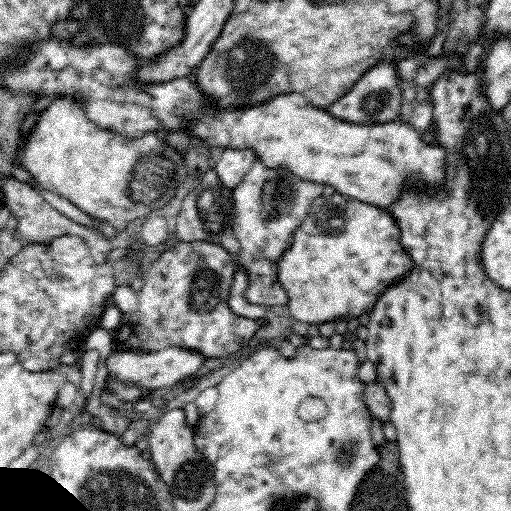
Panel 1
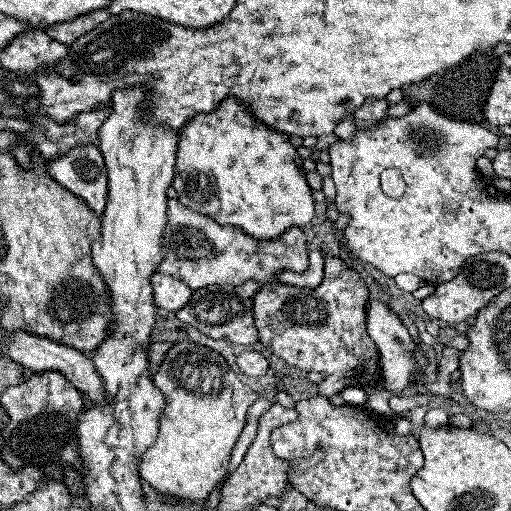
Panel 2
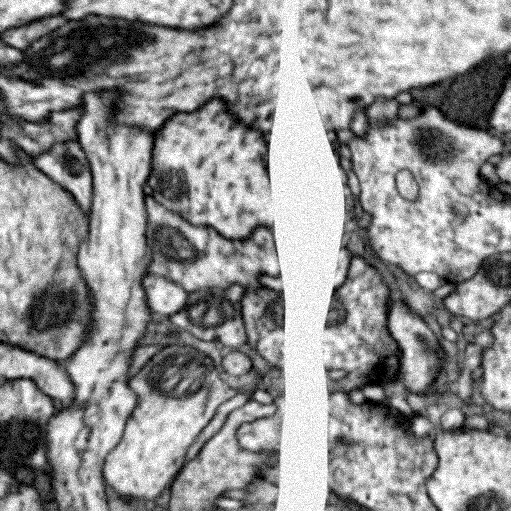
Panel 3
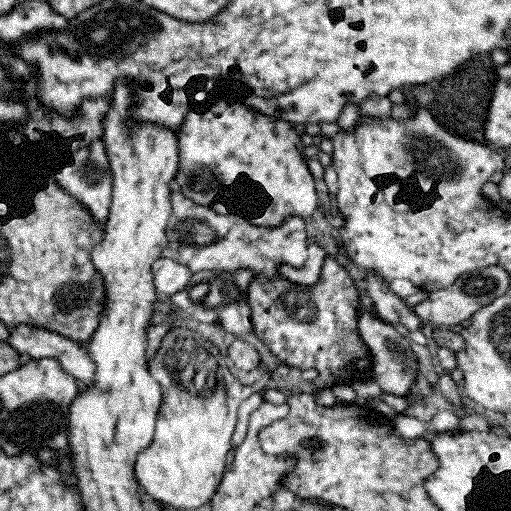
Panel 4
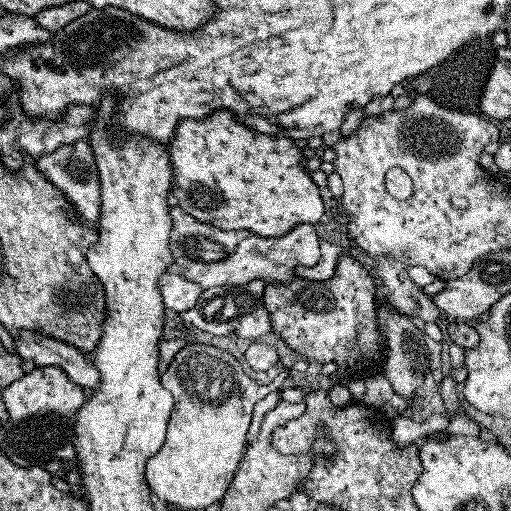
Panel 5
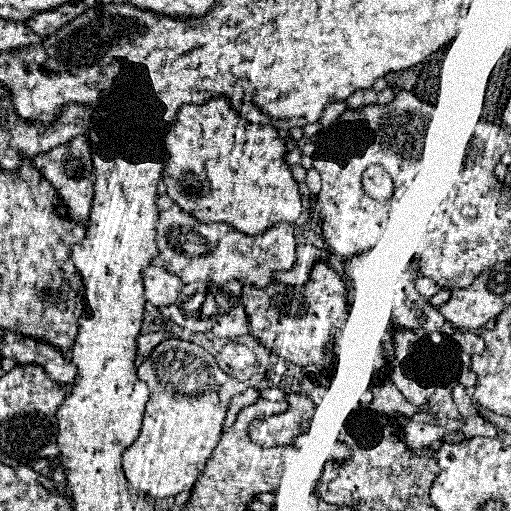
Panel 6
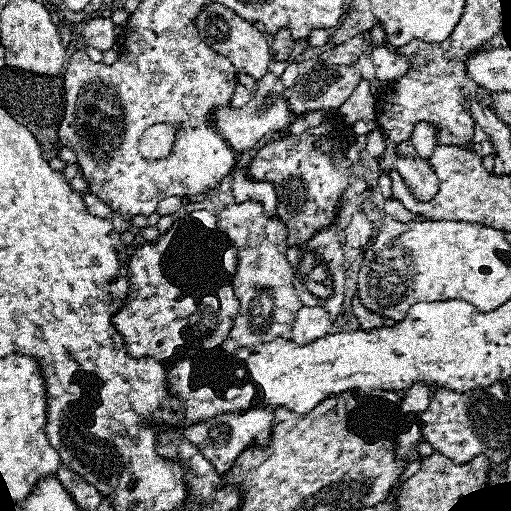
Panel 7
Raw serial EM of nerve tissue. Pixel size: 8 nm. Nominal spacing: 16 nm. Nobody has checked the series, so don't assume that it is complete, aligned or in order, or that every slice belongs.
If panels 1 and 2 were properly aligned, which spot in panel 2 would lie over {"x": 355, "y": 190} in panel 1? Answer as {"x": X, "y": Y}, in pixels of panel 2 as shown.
{"x": 166, "y": 166}

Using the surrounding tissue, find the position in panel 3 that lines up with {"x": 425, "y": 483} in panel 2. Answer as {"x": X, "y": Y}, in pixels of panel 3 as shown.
{"x": 439, "y": 484}

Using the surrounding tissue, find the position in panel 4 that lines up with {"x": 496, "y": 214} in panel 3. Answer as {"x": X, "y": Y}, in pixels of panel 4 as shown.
{"x": 491, "y": 231}

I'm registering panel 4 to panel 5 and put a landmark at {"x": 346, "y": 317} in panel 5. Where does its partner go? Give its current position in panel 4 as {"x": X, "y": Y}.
{"x": 327, "y": 328}

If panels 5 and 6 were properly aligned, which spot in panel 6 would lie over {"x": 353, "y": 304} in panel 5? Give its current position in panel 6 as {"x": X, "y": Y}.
{"x": 326, "y": 309}

